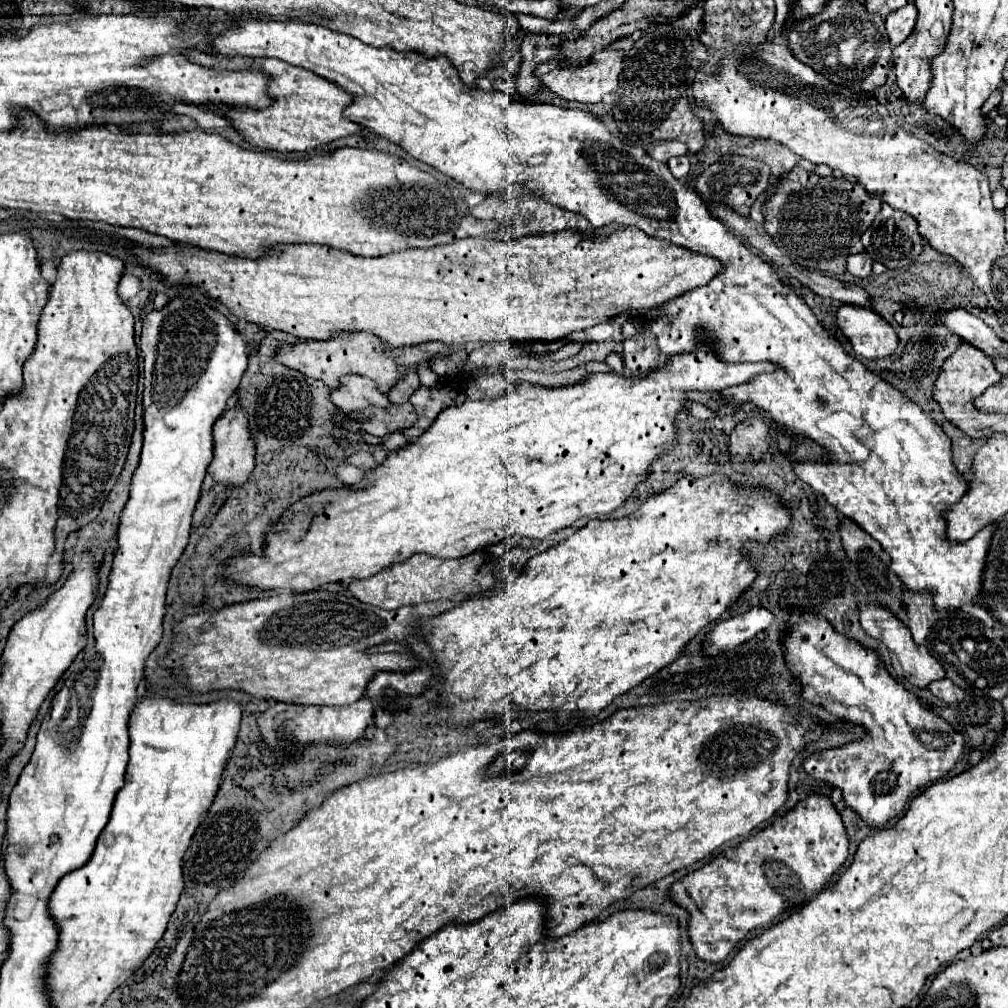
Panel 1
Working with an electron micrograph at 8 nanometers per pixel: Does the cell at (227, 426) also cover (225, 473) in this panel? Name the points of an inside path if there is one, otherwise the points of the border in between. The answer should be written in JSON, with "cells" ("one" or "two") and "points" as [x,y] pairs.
{"cells":"one","points":[[225,445]]}

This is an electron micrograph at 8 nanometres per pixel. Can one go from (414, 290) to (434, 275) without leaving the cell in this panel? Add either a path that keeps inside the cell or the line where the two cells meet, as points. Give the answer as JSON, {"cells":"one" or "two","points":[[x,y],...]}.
{"cells":"one","points":[[418,279]]}

